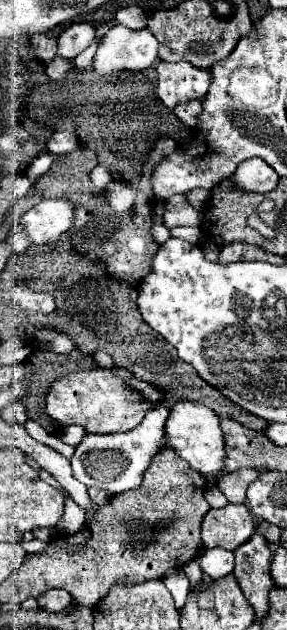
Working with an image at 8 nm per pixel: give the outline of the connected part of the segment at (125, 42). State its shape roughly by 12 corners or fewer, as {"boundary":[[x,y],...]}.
{"boundary":[[115,24],[101,38],[99,76],[143,72],[157,60],[149,28]]}

